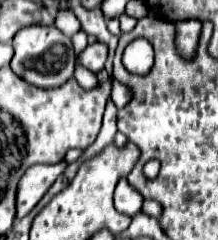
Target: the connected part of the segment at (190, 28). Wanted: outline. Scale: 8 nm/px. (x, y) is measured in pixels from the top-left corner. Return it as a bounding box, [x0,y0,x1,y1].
[174,19,202,59]

